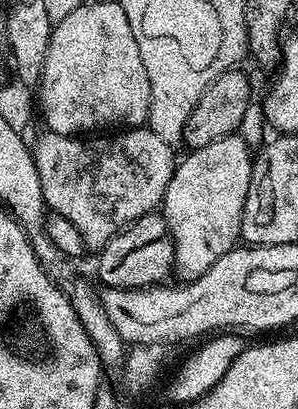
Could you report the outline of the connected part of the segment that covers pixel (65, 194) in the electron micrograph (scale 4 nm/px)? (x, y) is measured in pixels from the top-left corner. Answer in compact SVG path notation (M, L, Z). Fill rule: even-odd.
M150 126L119 130L116 136L95 134L90 138L76 138L50 130L44 133L33 144L37 178L41 178L41 194L50 211L69 218L69 222L77 226L84 249L102 250L117 233L143 216L152 215L162 205L169 178L173 178L175 173L177 155L169 141L157 135Z

